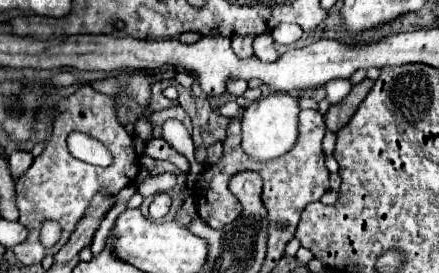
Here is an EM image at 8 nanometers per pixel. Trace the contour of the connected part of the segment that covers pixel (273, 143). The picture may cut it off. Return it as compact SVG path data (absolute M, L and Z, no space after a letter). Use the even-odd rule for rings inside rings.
M274 92L266 98L252 102L242 118L242 148L250 158L278 158L284 156L298 138L298 114L300 102L298 98L286 92Z

